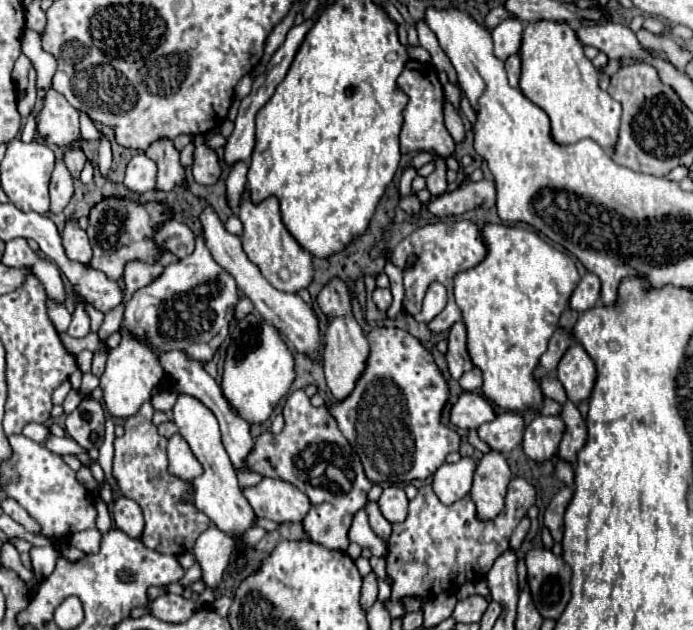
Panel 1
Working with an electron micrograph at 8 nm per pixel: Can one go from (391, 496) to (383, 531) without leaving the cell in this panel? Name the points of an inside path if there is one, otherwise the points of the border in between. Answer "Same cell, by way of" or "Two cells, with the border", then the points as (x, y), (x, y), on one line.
Two cells, with the border (377, 502), (378, 507), (382, 512), (382, 515), (384, 515), (384, 517), (392, 524)

